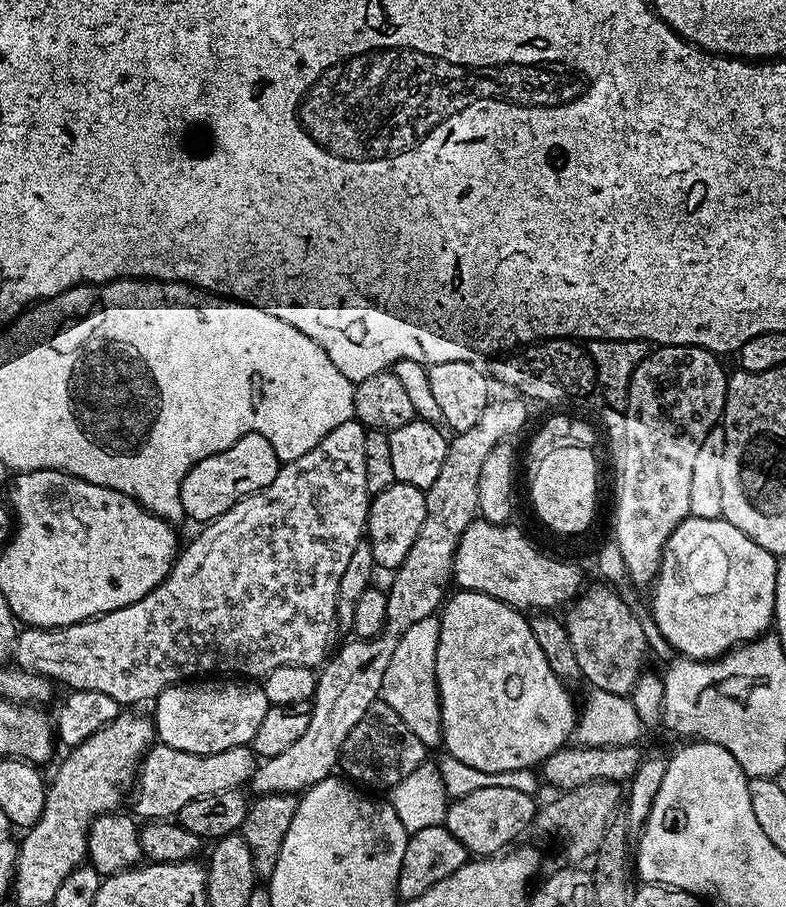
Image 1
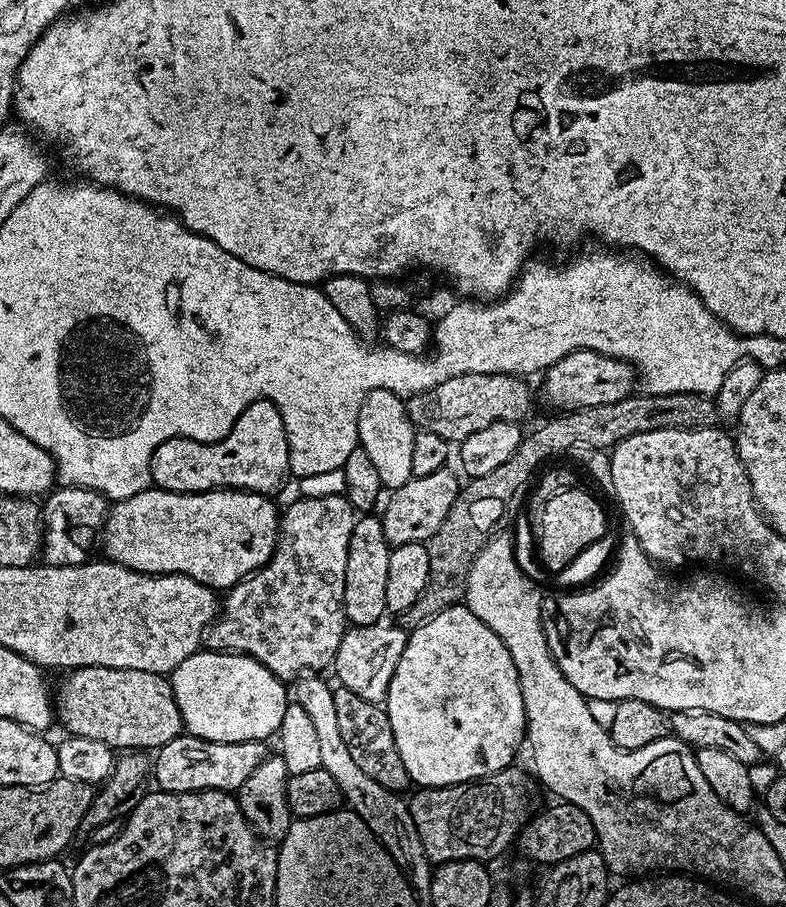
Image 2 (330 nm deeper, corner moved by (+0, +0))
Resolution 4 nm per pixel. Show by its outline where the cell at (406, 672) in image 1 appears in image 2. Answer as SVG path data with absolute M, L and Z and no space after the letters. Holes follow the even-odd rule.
M388 623L371 624L365 628L349 627L338 646L338 654L334 661L339 683L354 690L358 698L366 698L375 704L387 701L390 678L394 678L398 658L402 658L402 650L408 641L408 632L405 629L395 623Z

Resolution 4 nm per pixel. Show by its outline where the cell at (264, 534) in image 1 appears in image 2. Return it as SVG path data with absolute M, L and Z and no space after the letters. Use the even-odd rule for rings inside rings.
M345 495L300 496L288 509L283 509L276 549L258 571L243 576L235 586L223 593L222 607L206 633L207 647L213 652L241 652L262 662L266 670L285 682L305 674L323 673L323 668L335 661L346 631L346 554L357 519L358 513Z

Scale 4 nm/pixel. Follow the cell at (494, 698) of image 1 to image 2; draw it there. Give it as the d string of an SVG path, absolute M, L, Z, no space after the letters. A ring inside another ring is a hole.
M463 603L450 606L442 610L442 614L430 618L422 626L411 629L408 632L408 641L402 650L402 658L398 658L398 666L394 670L394 678L390 678L388 687L388 699L386 711L390 718L390 730L394 730L394 742L398 746L398 754L402 754L402 766L406 766L406 774L413 785L420 788L441 788L451 784L469 784L472 780L481 780L495 772L501 772L503 768L509 767L516 756L516 751L522 748L526 740L526 710L522 702L522 686L518 682L518 674L514 670L514 658L506 650L502 638L482 622Z

